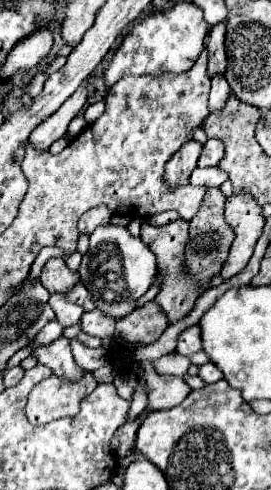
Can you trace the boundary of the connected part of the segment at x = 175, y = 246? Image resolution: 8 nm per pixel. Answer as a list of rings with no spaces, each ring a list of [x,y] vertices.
[[[176,219],[176,221],[168,223],[168,225],[162,225],[162,227],[152,227],[148,223],[142,223],[140,237],[158,259],[158,275],[156,275],[156,279],[160,281],[160,291],[154,297],[154,301],[162,307],[162,311],[168,317],[168,323],[172,325],[172,323],[184,319],[194,309],[196,299],[198,299],[198,295],[202,291],[200,283],[186,269],[184,247],[186,247],[186,241],[188,241],[188,221],[186,219]]]

